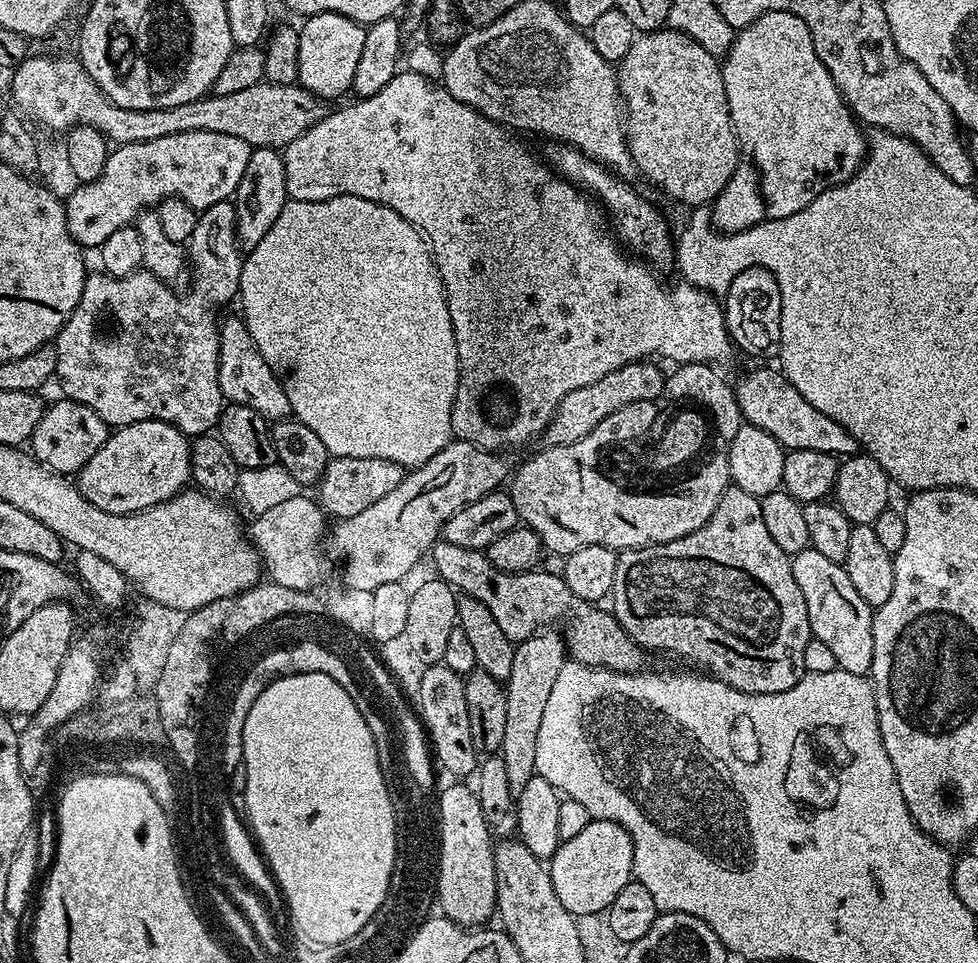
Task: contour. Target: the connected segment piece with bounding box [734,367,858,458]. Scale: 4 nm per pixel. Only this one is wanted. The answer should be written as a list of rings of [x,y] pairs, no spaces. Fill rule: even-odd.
[[[756,368],[741,378],[740,385],[735,385],[736,401],[745,421],[758,426],[758,430],[766,430],[766,434],[770,434],[770,438],[777,440],[785,450],[822,450],[837,458],[857,455],[854,434],[834,422],[834,418],[826,418],[822,410],[814,410],[814,406],[794,390],[783,372],[772,368]]]

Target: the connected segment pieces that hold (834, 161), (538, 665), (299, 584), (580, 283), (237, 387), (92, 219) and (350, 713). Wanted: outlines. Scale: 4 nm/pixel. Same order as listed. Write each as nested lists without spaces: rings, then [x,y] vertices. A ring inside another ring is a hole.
[[[767,12],[754,22],[747,24],[745,28],[739,29],[732,37],[730,50],[722,57],[722,82],[726,86],[726,102],[730,106],[730,122],[736,131],[736,143],[740,145],[740,164],[734,170],[730,182],[726,182],[722,194],[718,194],[710,205],[711,223],[719,231],[739,234],[742,230],[752,228],[755,224],[786,218],[790,214],[798,214],[798,210],[810,206],[810,202],[814,202],[814,198],[818,194],[822,194],[828,188],[844,184],[862,167],[866,155],[866,136],[860,133],[861,125],[852,115],[852,109],[842,98],[838,86],[834,86],[834,78],[830,78],[830,70],[826,70],[826,66],[822,66],[822,58],[818,58],[818,54],[814,50],[814,38],[810,38],[810,30],[806,27],[806,22],[802,22],[802,18],[798,18],[794,13]]]
[[[552,626],[534,633],[530,638],[519,641],[514,647],[514,666],[510,666],[510,678],[506,681],[504,689],[506,694],[506,734],[502,734],[502,746],[498,753],[500,759],[504,761],[510,794],[514,798],[522,794],[526,782],[530,782],[530,778],[535,773],[534,746],[538,742],[538,726],[542,726],[542,714],[546,710],[546,702],[550,699],[550,690],[554,690],[554,682],[558,679],[564,663],[566,663],[564,637]]]
[[[301,494],[273,506],[271,510],[255,513],[256,520],[250,524],[250,539],[258,549],[263,567],[270,575],[271,583],[289,587],[294,594],[304,594],[328,572],[328,560],[320,556],[320,539],[325,539],[326,513],[315,499]]]
[[[407,70],[397,71],[394,78],[390,78],[390,82],[386,86],[382,86],[382,90],[378,90],[378,94],[366,96],[355,101],[357,104],[348,104],[345,108],[340,108],[337,112],[329,111],[321,120],[314,126],[310,126],[301,136],[294,138],[294,142],[290,142],[282,150],[284,158],[284,169],[286,170],[286,190],[289,197],[294,200],[305,200],[306,202],[318,202],[319,200],[329,200],[335,196],[357,196],[358,198],[366,198],[375,204],[385,204],[390,210],[397,212],[402,218],[406,218],[406,222],[410,222],[424,237],[432,254],[432,261],[436,264],[436,269],[440,275],[440,280],[444,284],[444,290],[448,298],[448,309],[450,310],[450,322],[454,330],[454,342],[458,350],[458,362],[460,363],[460,381],[458,382],[458,390],[456,391],[456,401],[452,407],[452,435],[457,440],[465,440],[470,442],[475,448],[482,448],[485,452],[494,452],[497,454],[503,453],[503,448],[516,448],[519,444],[524,444],[527,440],[532,440],[543,433],[544,428],[550,421],[552,415],[556,413],[556,408],[562,402],[562,398],[566,394],[570,394],[570,390],[578,390],[582,386],[590,386],[590,382],[598,382],[598,378],[602,378],[606,374],[610,374],[614,370],[618,370],[627,364],[635,364],[643,361],[645,358],[656,356],[665,356],[668,360],[673,360],[673,365],[679,366],[682,364],[711,364],[720,366],[720,363],[727,358],[731,352],[734,352],[732,339],[728,336],[728,327],[724,321],[724,309],[721,301],[717,299],[711,292],[704,292],[700,288],[695,288],[692,284],[677,282],[673,288],[667,288],[647,263],[641,262],[639,259],[633,258],[626,254],[625,249],[610,235],[609,229],[596,217],[597,209],[591,208],[589,197],[581,192],[574,184],[569,184],[567,180],[560,179],[555,175],[547,163],[543,159],[540,160],[517,138],[509,129],[496,124],[490,118],[486,118],[478,110],[474,110],[470,106],[466,106],[466,102],[458,102],[458,98],[454,98],[449,92],[444,89],[439,83],[433,82],[431,79],[423,77],[422,74],[416,74]]]
[[[239,315],[228,316],[225,320],[223,317],[218,327],[218,386],[225,401],[228,404],[250,406],[269,422],[289,419],[292,416],[290,398],[286,398],[282,382],[254,346],[254,338],[250,338],[250,330],[246,330],[243,319]]]
[[[210,130],[170,134],[150,142],[113,147],[102,174],[88,184],[77,183],[76,189],[66,196],[66,226],[81,249],[96,250],[110,234],[114,234],[114,230],[129,227],[149,206],[171,196],[197,210],[214,206],[235,197],[252,149],[252,145],[242,142],[242,138],[214,134]]]
[[[317,672],[281,676],[272,681],[266,690],[262,690],[262,694],[258,694],[254,706],[250,706],[250,714],[246,714],[245,728],[242,730],[244,808],[248,811],[246,824],[252,827],[256,835],[255,843],[279,885],[283,903],[288,903],[293,926],[300,931],[299,935],[303,939],[310,942],[340,945],[361,935],[368,927],[370,914],[376,908],[380,896],[376,890],[376,880],[384,880],[384,850],[388,850],[388,836],[392,834],[392,818],[396,812],[386,814],[386,806],[390,802],[388,784],[380,780],[380,752],[376,749],[376,732],[374,728],[366,726],[366,720],[362,714],[358,714],[356,700],[350,698],[350,694],[346,694],[346,690],[342,690],[334,678]]]

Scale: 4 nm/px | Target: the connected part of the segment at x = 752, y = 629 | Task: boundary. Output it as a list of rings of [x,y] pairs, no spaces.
[[[729,486],[722,494],[722,498],[718,502],[718,506],[714,506],[714,514],[710,514],[710,518],[704,526],[698,530],[694,530],[692,534],[686,534],[682,538],[674,538],[674,542],[666,542],[665,544],[649,544],[643,548],[630,548],[621,551],[618,556],[618,570],[614,570],[614,586],[610,597],[610,611],[616,617],[617,622],[622,626],[622,630],[626,630],[626,634],[630,634],[630,638],[634,638],[634,642],[639,648],[652,652],[665,652],[668,656],[681,656],[684,660],[689,660],[692,664],[697,664],[697,669],[703,670],[707,675],[720,680],[723,684],[728,684],[734,690],[742,690],[746,694],[782,694],[782,690],[790,690],[790,686],[798,686],[798,682],[806,674],[804,671],[804,663],[802,657],[806,651],[806,642],[814,639],[810,630],[810,618],[806,614],[806,598],[802,598],[802,590],[798,586],[798,581],[794,578],[794,570],[792,569],[792,561],[784,553],[779,546],[774,543],[774,538],[770,538],[770,534],[766,530],[766,521],[762,519],[762,506],[760,505],[759,496],[751,496],[746,494],[746,490],[735,486]]]

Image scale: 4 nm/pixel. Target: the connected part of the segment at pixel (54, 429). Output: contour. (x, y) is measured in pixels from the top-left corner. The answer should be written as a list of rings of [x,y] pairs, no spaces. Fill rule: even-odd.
[[[60,398],[57,404],[49,403],[45,407],[38,426],[32,432],[30,451],[50,470],[76,474],[82,466],[86,466],[86,462],[90,462],[90,458],[94,458],[94,454],[98,454],[109,435],[110,425],[98,418],[98,414],[90,410],[90,406],[82,406],[82,402]]]

